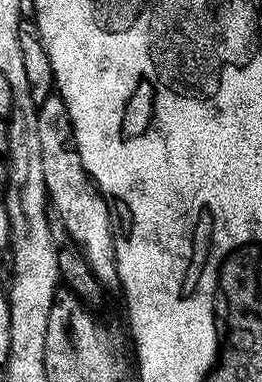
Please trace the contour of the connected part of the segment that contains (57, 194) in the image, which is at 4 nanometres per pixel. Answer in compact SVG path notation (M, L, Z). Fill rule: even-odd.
M54 93L47 97L37 108L39 117L39 146L43 153L43 181L45 182L45 192L49 194L49 205L54 216L61 218L61 227L70 235L68 237L77 247L80 248L83 257L86 258L87 265L90 266L91 273L94 274L102 288L120 288L119 269L117 268L117 258L115 257L115 219L111 214L111 204L100 191L97 184L90 179L85 172L83 161L79 157L76 147L73 145L73 126L71 117L67 113L67 105L61 100L60 95Z

